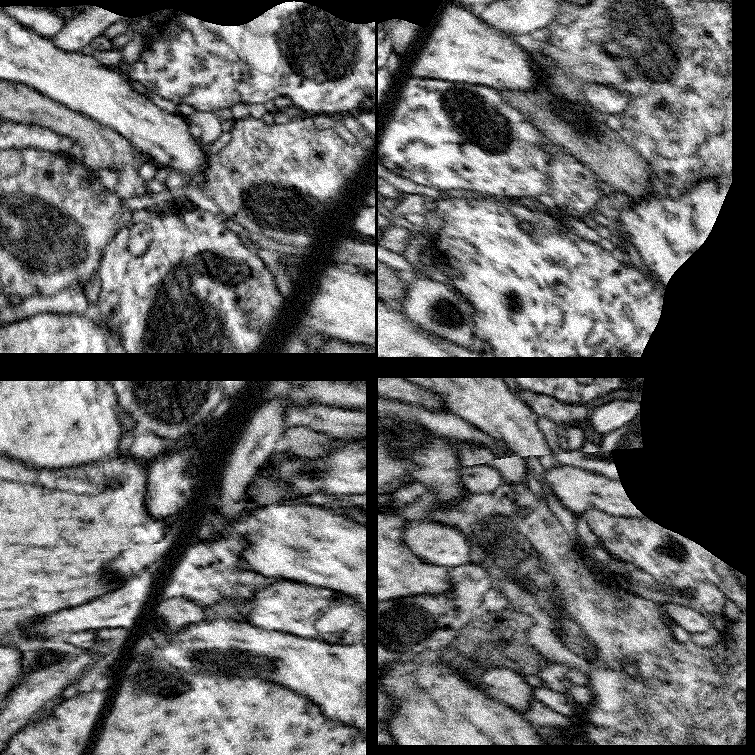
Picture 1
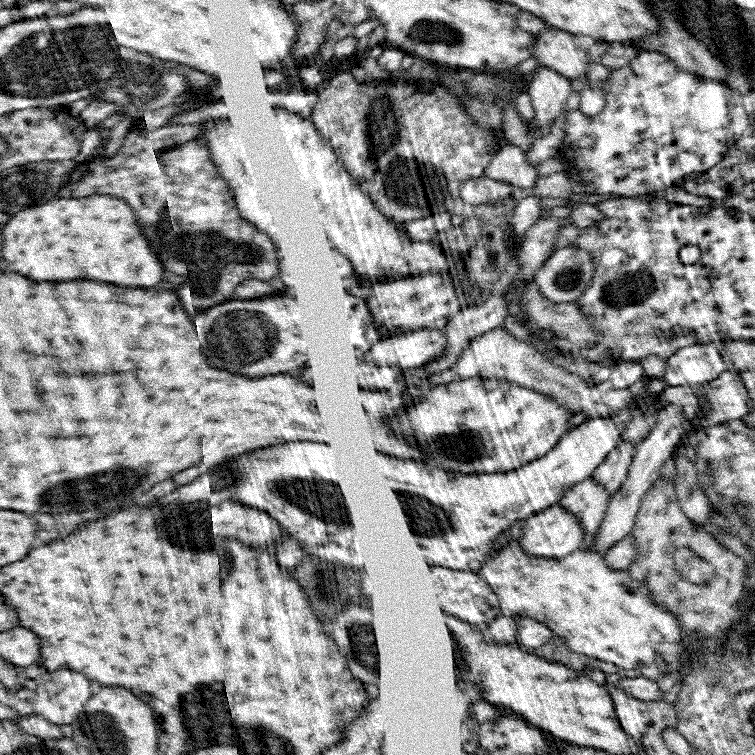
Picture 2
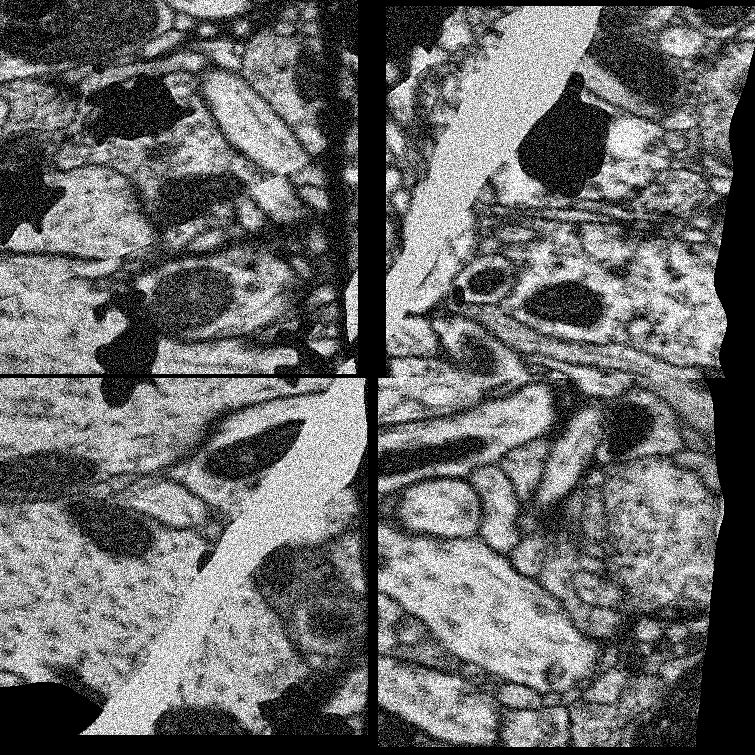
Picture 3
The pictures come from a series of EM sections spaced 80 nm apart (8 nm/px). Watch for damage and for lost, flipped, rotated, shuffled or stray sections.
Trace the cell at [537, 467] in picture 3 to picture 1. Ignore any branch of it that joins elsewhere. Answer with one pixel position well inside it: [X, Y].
[478, 478]

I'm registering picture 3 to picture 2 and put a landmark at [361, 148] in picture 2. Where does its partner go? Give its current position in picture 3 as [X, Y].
[285, 94]

